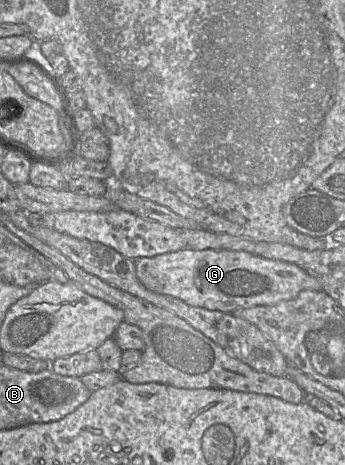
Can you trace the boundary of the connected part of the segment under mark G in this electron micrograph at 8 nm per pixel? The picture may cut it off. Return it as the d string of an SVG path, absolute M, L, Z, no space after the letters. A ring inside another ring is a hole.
M179 250L134 260L136 276L151 292L195 307L229 312L255 306L271 306L294 299L304 290L322 290L320 282L298 266L268 260L244 251Z

